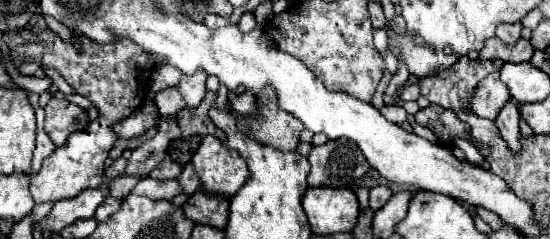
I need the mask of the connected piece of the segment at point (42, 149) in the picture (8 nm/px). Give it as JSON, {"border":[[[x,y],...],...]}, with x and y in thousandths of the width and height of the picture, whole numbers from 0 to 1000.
{"border":[[[58,385],[51,389],[55,427],[64,456],[67,515],[65,628],[62,628],[62,669],[58,669],[58,728],[62,728],[62,720],[73,711],[76,669],[102,628],[102,611],[98,611],[98,594],[87,577],[87,561],[80,552],[82,469],[80,456],[71,444],[71,397]]]}

